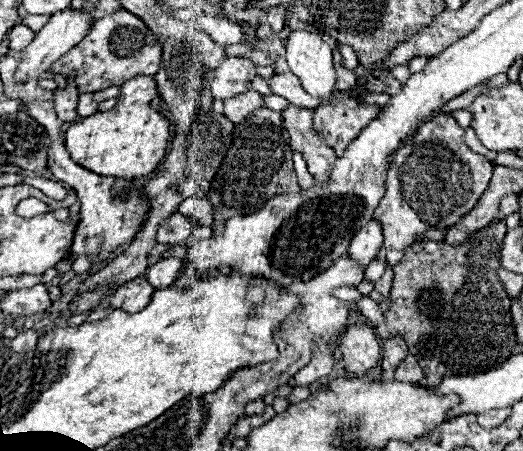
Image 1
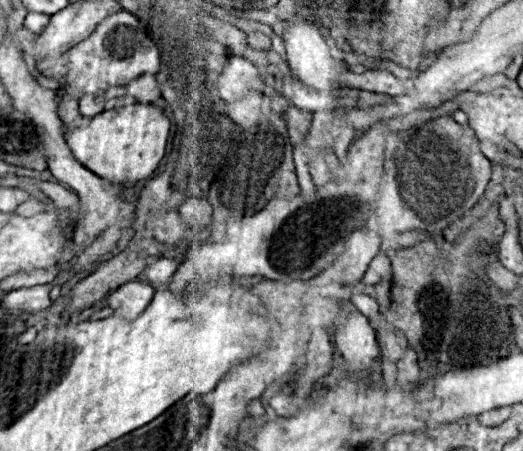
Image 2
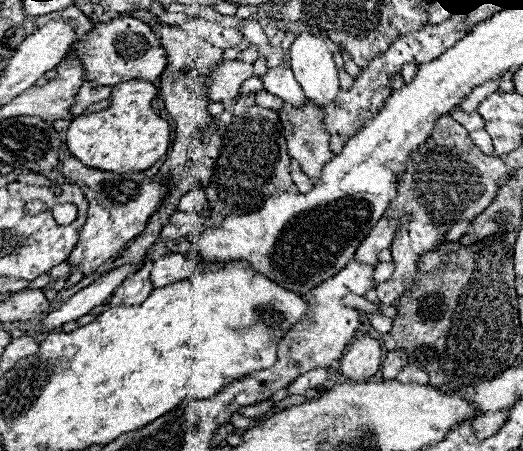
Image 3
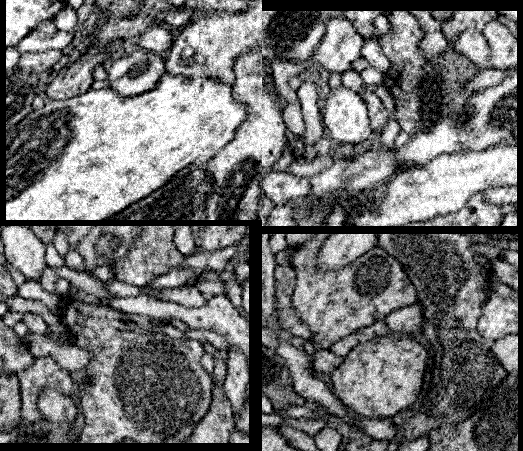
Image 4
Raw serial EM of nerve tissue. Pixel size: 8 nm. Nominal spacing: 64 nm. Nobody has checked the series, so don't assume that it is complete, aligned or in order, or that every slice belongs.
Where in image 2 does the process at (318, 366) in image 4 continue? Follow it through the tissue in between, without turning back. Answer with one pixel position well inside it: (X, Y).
(69, 110)

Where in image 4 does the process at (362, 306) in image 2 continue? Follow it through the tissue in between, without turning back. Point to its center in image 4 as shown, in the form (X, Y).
(353, 81)

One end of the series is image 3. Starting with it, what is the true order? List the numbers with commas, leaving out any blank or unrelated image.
3, 1, 2, 4

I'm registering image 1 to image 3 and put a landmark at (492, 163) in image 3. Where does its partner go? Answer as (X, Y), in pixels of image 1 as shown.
(480, 164)

